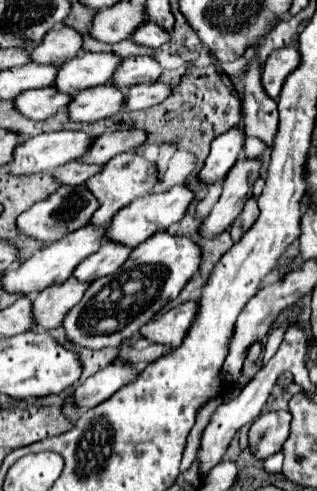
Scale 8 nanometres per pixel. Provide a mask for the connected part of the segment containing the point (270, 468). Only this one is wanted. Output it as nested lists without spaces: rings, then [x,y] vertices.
[[[276,453],[274,457],[268,457],[264,461],[264,471],[266,473],[272,473],[272,475],[278,475],[282,469],[282,453]]]

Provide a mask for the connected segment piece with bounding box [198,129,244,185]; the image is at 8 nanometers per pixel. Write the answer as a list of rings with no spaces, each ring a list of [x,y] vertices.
[[[232,129],[230,133],[216,137],[210,155],[206,157],[202,169],[198,171],[198,181],[204,185],[220,183],[230,171],[230,167],[236,163],[236,155],[242,151],[242,143],[242,129]]]

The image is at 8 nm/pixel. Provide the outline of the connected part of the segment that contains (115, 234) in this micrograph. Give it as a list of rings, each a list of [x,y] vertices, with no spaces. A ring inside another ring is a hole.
[[[176,185],[172,187],[170,191],[166,193],[158,193],[158,195],[146,195],[146,197],[140,197],[138,201],[132,201],[130,205],[122,207],[110,221],[110,225],[106,227],[104,231],[104,237],[108,241],[114,241],[114,243],[122,243],[126,247],[136,247],[140,243],[144,243],[148,237],[152,237],[154,233],[160,233],[160,231],[166,231],[172,223],[178,223],[184,213],[186,213],[186,207],[190,205],[190,201],[194,199],[194,193],[186,187],[186,185]]]

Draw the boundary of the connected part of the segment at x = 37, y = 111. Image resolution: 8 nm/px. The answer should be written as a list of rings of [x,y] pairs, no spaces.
[[[42,87],[42,89],[20,93],[14,99],[14,107],[24,117],[32,121],[42,121],[54,115],[58,109],[64,109],[66,101],[70,101],[70,97],[66,97],[64,93],[58,93],[54,87]]]

